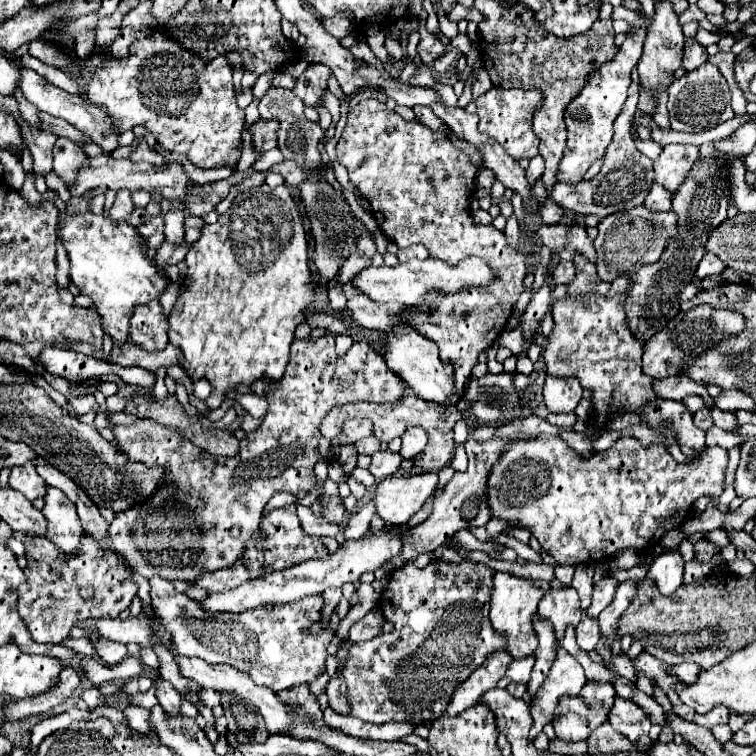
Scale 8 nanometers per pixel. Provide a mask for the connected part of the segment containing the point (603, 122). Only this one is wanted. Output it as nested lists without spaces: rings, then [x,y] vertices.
[[[631,26],[627,40],[619,46],[619,52],[611,62],[605,62],[599,70],[591,72],[587,76],[587,84],[581,90],[581,94],[569,102],[565,110],[565,124],[567,124],[567,148],[561,160],[561,168],[557,178],[567,184],[581,182],[589,166],[599,160],[613,138],[613,122],[617,114],[621,112],[623,102],[627,100],[627,88],[631,84],[631,70],[637,66],[641,54],[643,54],[643,42],[645,42],[645,28]]]

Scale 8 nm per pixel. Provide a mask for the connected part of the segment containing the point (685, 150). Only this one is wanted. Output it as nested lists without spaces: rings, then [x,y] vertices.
[[[671,144],[665,146],[661,156],[653,162],[657,184],[671,192],[677,192],[687,172],[691,170],[695,158],[699,158],[699,148],[691,144]]]

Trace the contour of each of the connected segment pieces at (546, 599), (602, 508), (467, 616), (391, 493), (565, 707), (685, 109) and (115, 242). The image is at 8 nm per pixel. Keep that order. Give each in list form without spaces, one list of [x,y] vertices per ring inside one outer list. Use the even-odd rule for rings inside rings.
[[[565,588],[561,592],[551,590],[551,594],[545,594],[539,602],[537,610],[539,618],[547,618],[553,624],[557,642],[563,638],[567,626],[577,626],[581,622],[581,606],[579,596],[573,588]]]
[[[543,434],[531,440],[513,442],[503,452],[503,458],[491,470],[489,508],[493,516],[525,524],[541,546],[551,552],[557,564],[601,562],[621,548],[645,550],[665,532],[679,528],[697,498],[721,496],[726,467],[727,450],[721,447],[707,448],[701,460],[693,464],[679,464],[665,446],[643,448],[635,438],[621,436],[607,452],[579,458],[559,436]]]
[[[431,560],[425,568],[407,564],[393,570],[389,586],[381,596],[381,610],[385,618],[395,624],[395,630],[381,634],[371,642],[353,644],[349,650],[349,660],[341,670],[347,682],[351,716],[371,724],[385,724],[389,720],[425,724],[439,718],[455,688],[469,678],[469,674],[479,668],[489,654],[499,650],[499,634],[493,630],[487,618],[493,574],[493,568],[469,560],[463,560],[461,564]]]
[[[425,472],[415,476],[389,476],[377,484],[373,502],[375,514],[389,526],[405,524],[437,486],[437,474]]]
[[[587,682],[577,696],[563,696],[553,718],[553,728],[559,738],[565,742],[579,742],[587,740],[587,736],[607,720],[607,712],[615,700],[615,688],[607,682]]]
[[[708,61],[703,66],[699,66],[697,70],[687,72],[685,76],[681,76],[679,80],[675,80],[669,86],[667,110],[669,110],[671,128],[677,130],[677,132],[689,132],[689,134],[697,134],[697,132],[715,128],[715,126],[727,122],[727,120],[731,120],[735,116],[735,112],[731,108],[729,84],[721,76],[717,66],[713,66]]]
[[[91,212],[77,216],[63,214],[59,218],[57,238],[63,242],[69,256],[71,282],[81,290],[81,294],[93,298],[103,330],[113,338],[113,342],[125,344],[133,308],[149,302],[151,298],[159,298],[167,286],[167,278],[153,266],[153,260],[145,256],[145,246],[137,228]]]

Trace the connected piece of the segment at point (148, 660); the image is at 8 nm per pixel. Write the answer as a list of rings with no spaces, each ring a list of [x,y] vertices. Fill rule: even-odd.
[[[151,646],[141,648],[141,662],[143,662],[147,668],[151,668],[151,670],[157,670],[157,668],[159,668],[159,658],[157,658],[157,654],[155,654],[155,650],[153,650]]]

